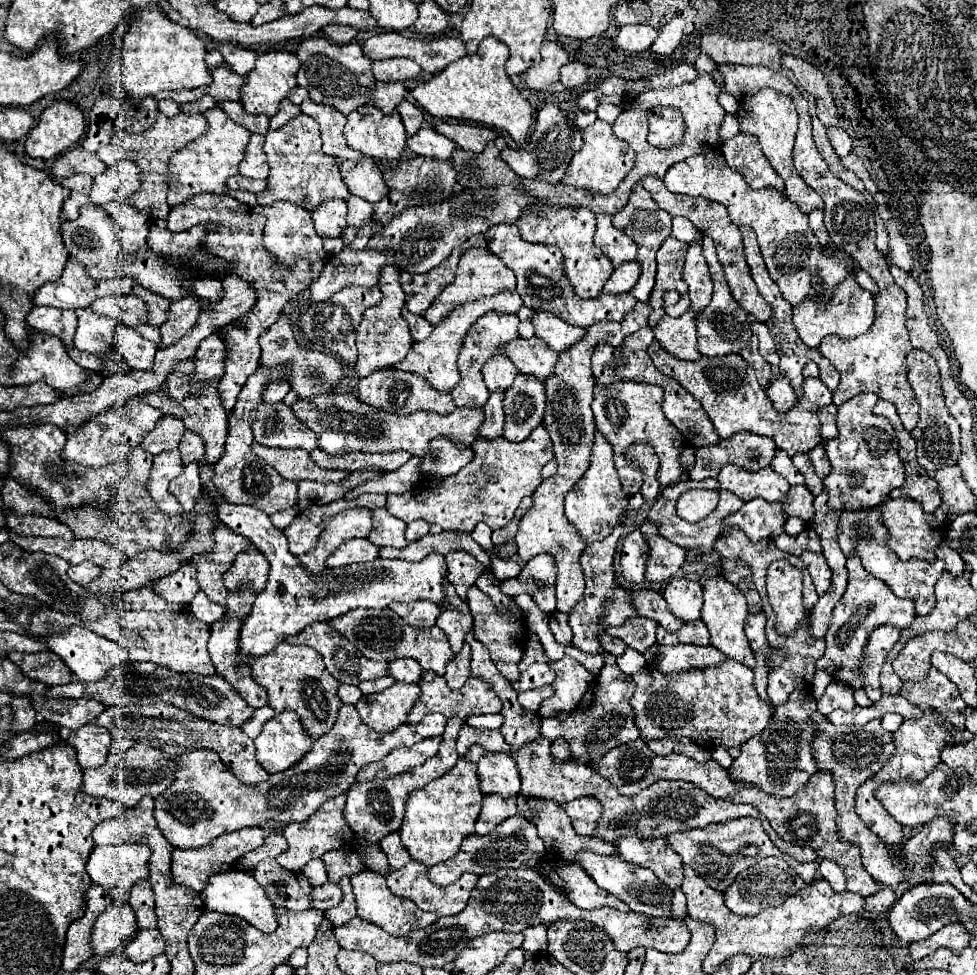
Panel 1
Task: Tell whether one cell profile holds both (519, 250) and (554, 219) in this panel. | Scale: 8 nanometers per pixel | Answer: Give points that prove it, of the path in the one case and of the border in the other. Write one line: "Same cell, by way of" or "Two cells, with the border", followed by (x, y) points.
Two cells, with the border (516, 224), (519, 227), (523, 240), (555, 246), (555, 248), (558, 248), (563, 253), (565, 276), (571, 283), (575, 294), (579, 298), (585, 299)

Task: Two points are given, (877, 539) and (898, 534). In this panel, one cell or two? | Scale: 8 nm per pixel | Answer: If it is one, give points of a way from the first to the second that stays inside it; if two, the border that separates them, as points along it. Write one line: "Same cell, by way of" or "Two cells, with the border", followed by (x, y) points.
Two cells, with the border (878, 508), (881, 523), (888, 530), (887, 544), (902, 561), (907, 561), (911, 558), (931, 561), (935, 560), (936, 557)

